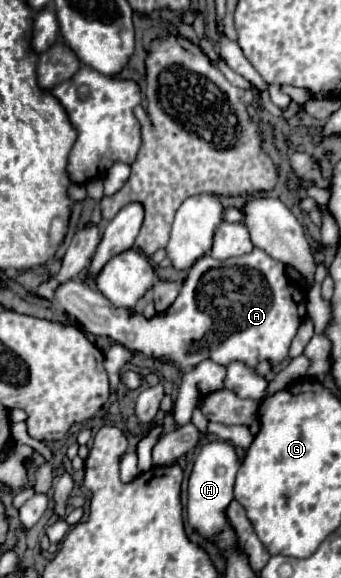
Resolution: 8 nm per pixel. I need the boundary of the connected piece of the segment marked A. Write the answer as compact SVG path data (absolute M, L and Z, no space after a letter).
M253 249L247 255L231 257L225 261L211 259L209 255L201 257L201 261L197 261L189 269L189 275L183 279L181 293L177 295L173 305L167 307L163 313L153 315L151 319L137 311L125 313L125 309L113 307L113 303L97 287L89 287L79 279L61 285L55 293L55 303L63 307L63 311L67 311L71 317L75 317L87 333L105 335L115 343L125 345L129 351L141 351L143 355L157 361L173 361L181 369L189 369L203 359L213 359L221 365L243 361L249 367L255 367L259 361L269 359L273 365L279 365L289 355L289 347L297 333L297 327L307 315L307 295L287 279L285 263L271 259L267 253L261 253L261 249Z

